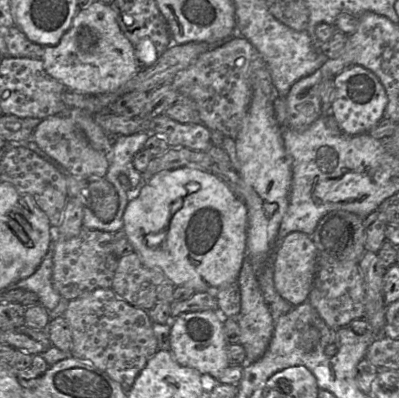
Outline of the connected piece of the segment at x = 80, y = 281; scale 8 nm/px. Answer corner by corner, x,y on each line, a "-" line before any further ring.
85,227
72,238
56,238
53,247
52,283
61,297
74,300
97,288
111,288
119,259
113,253
112,241
112,232

